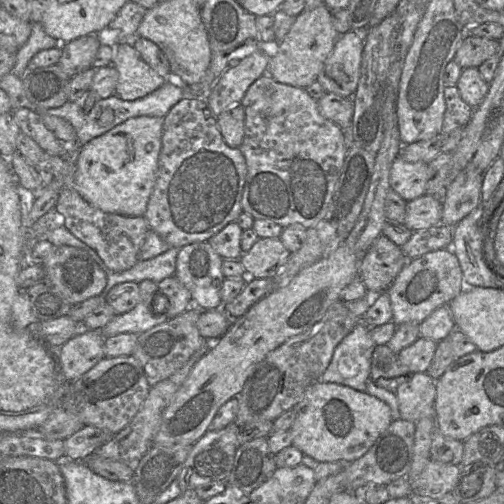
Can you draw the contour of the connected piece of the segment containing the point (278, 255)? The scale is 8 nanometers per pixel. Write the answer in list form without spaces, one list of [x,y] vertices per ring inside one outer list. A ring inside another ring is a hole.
[[[259,238],[252,248],[239,258],[248,278],[274,278],[290,256],[280,238]]]

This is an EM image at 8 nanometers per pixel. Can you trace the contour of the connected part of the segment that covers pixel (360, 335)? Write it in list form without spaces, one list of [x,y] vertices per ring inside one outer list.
[[[359,321],[335,348],[332,359],[319,380],[366,391],[367,381],[371,376],[372,354],[376,346],[369,331],[370,327]]]

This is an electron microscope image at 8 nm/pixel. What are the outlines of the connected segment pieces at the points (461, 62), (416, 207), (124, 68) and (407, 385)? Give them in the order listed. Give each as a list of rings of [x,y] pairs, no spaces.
[[[464,37],[460,43],[454,61],[461,68],[478,68],[484,61],[491,58],[498,50],[498,40],[485,37]]]
[[[423,195],[407,202],[404,224],[413,232],[439,225],[442,219],[440,198]]]
[[[120,43],[114,48],[111,65],[118,71],[116,95],[125,100],[136,100],[152,93],[166,78],[153,70],[140,56],[134,46]]]
[[[426,372],[413,373],[397,388],[399,418],[417,422],[433,410],[436,398],[436,380]]]

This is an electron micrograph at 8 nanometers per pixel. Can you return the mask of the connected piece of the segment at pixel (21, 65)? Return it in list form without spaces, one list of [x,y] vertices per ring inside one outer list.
[[[41,22],[32,23],[30,37],[28,41],[18,49],[11,73],[15,76],[22,77],[29,61],[36,53],[54,47],[61,48],[62,50],[62,44],[44,31]]]

